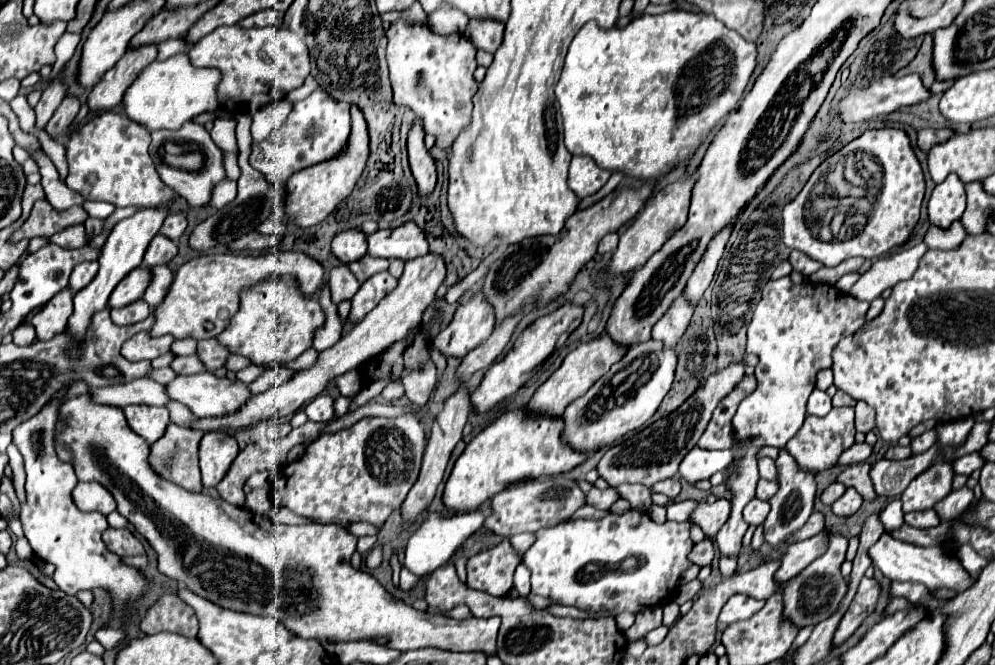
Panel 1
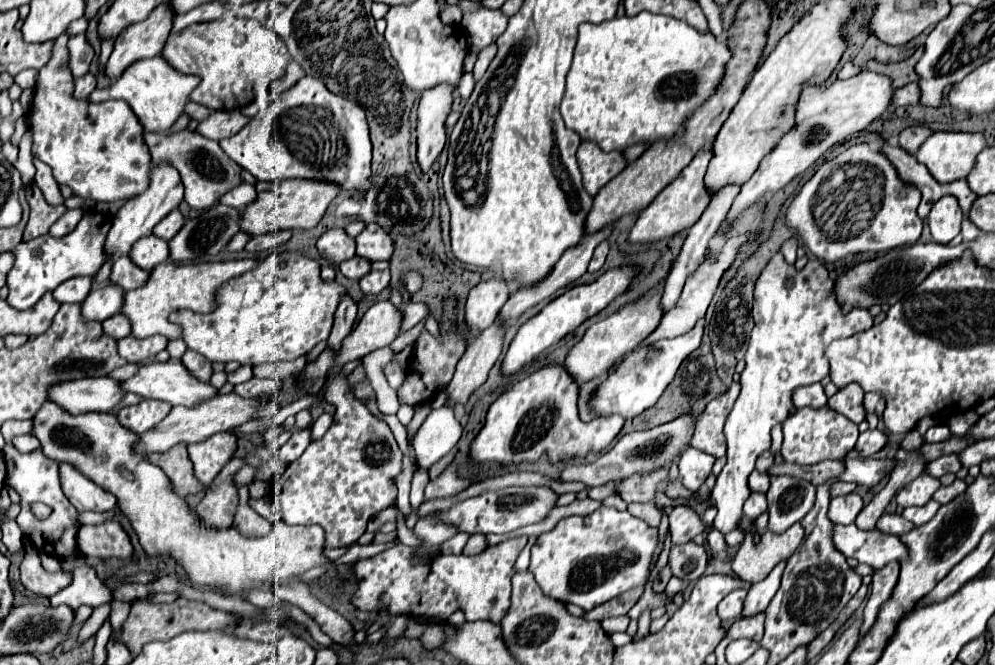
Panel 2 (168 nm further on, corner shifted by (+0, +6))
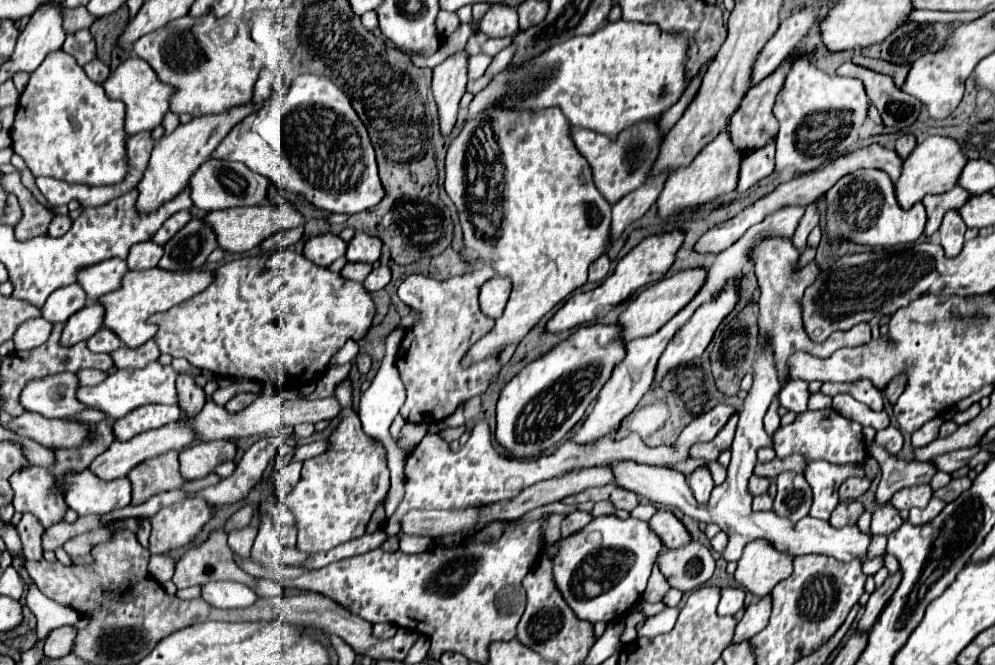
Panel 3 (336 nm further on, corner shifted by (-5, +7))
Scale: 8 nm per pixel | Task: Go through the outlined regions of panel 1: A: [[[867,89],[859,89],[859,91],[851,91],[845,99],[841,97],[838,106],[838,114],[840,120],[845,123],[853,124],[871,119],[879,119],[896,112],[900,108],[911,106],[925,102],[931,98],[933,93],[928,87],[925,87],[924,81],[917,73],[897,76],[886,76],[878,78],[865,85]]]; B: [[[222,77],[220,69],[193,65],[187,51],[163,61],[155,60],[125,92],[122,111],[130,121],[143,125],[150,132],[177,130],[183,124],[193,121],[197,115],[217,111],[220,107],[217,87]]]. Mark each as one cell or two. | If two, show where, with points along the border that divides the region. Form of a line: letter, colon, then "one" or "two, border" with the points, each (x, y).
A: one
B: one

